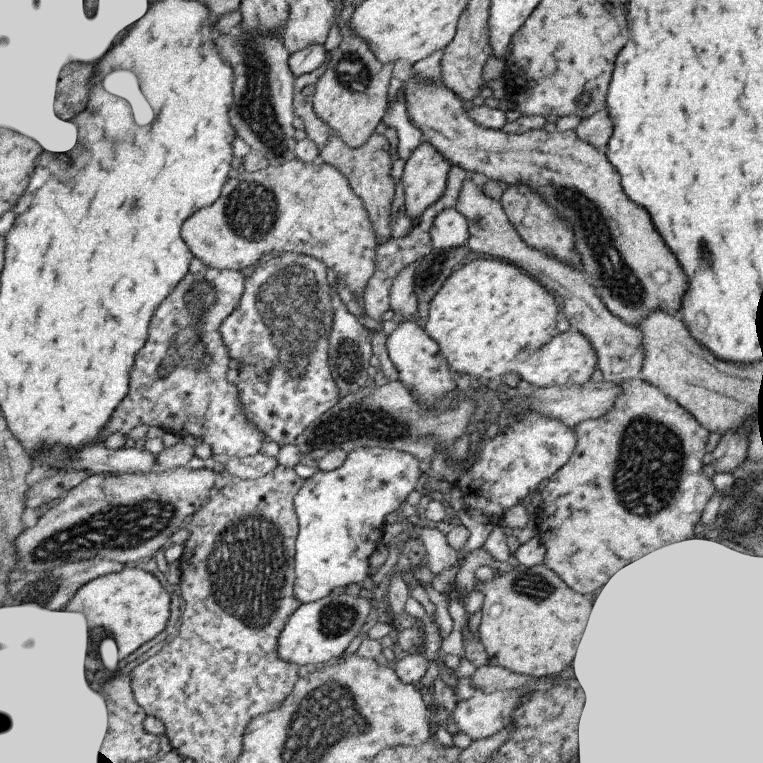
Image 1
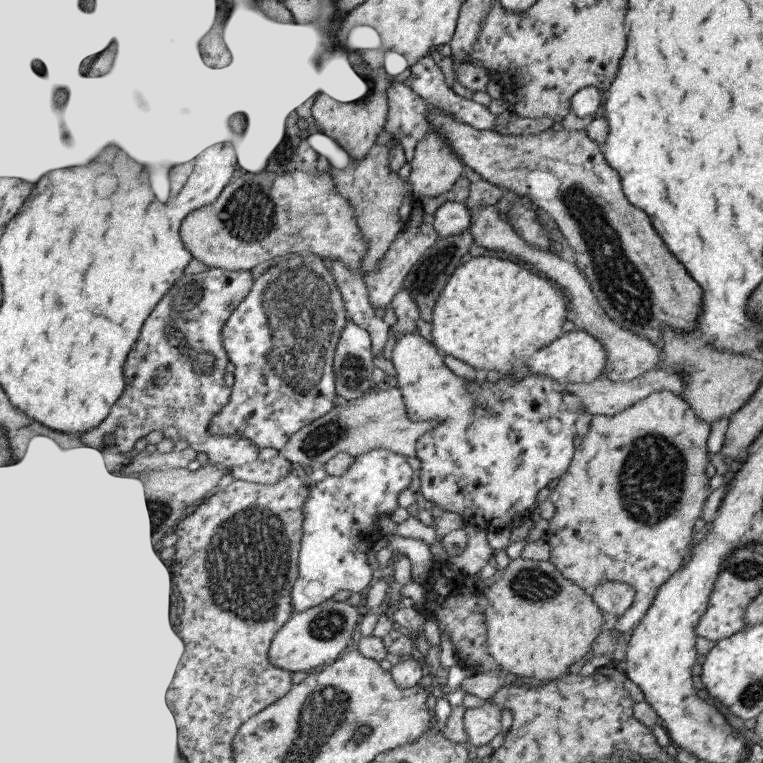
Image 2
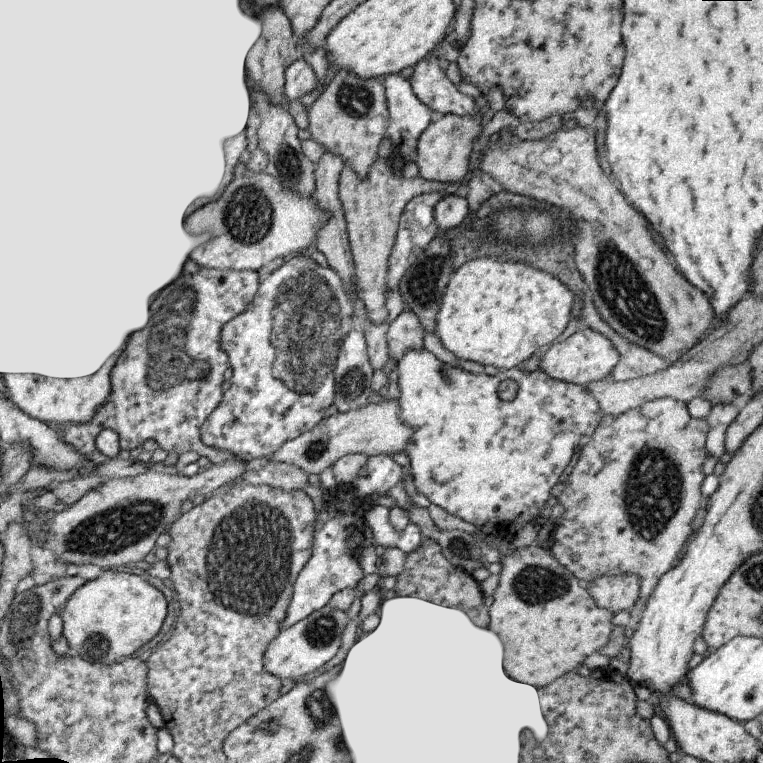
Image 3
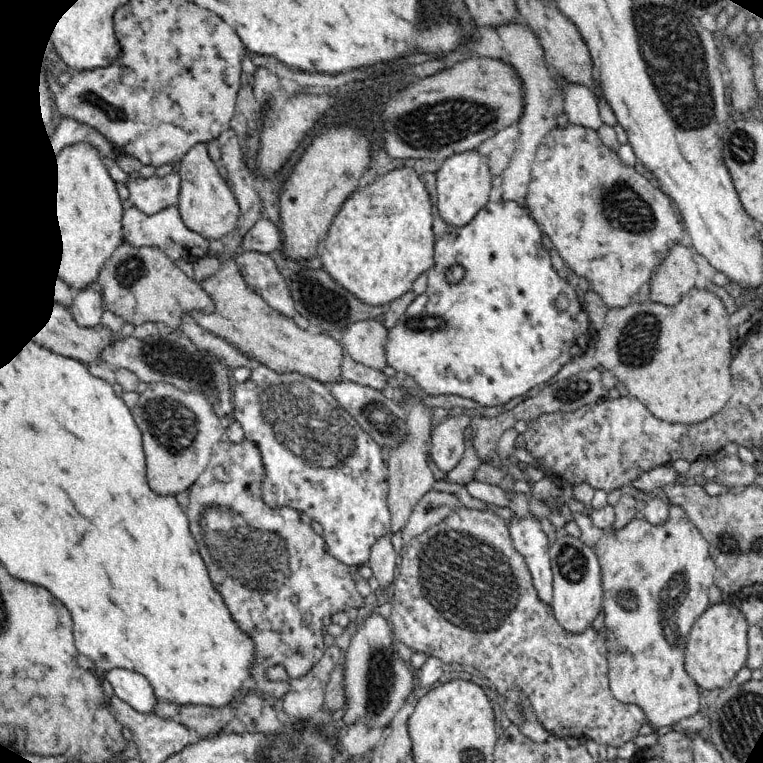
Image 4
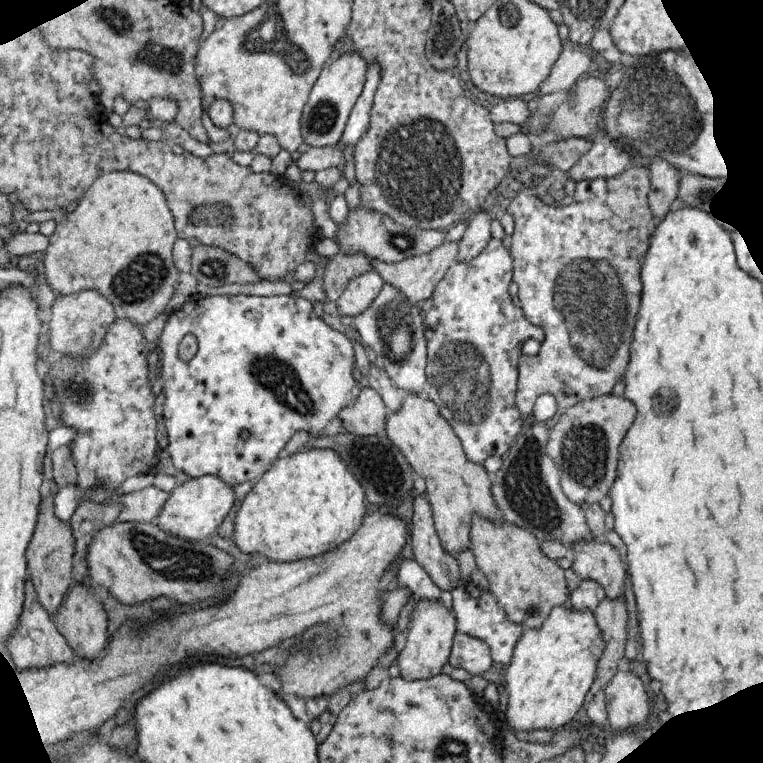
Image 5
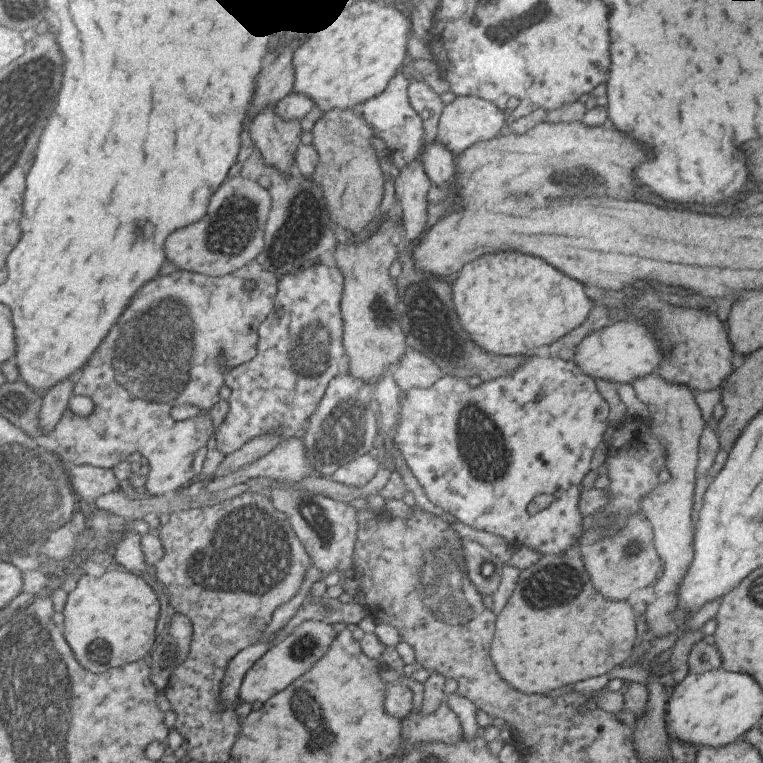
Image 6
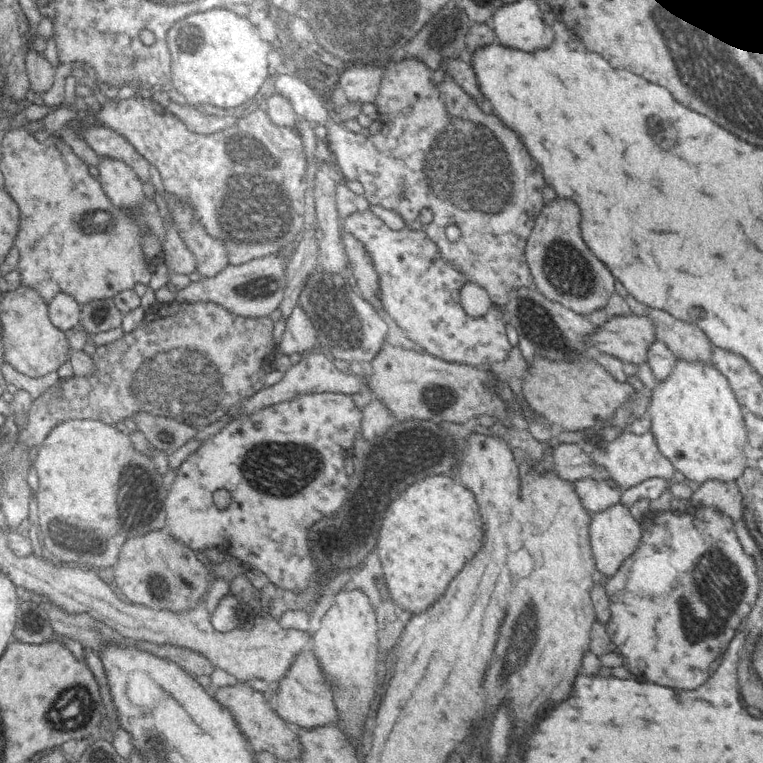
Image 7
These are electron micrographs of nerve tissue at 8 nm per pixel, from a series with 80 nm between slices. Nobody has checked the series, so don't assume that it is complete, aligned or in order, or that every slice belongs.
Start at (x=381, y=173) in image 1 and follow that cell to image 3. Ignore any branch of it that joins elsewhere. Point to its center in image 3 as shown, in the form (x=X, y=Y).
(x=372, y=206)

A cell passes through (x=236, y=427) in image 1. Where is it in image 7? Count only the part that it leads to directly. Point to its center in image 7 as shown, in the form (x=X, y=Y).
(x=435, y=148)

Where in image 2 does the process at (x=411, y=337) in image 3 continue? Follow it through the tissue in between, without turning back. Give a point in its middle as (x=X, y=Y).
(x=406, y=312)

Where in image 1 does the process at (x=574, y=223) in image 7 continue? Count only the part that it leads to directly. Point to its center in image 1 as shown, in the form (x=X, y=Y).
(x=307, y=209)

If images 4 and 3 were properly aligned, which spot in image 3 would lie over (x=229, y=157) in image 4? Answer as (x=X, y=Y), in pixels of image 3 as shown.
(x=502, y=138)

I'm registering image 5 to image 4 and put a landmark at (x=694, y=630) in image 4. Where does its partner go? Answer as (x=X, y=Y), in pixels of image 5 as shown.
(x=254, y=3)

